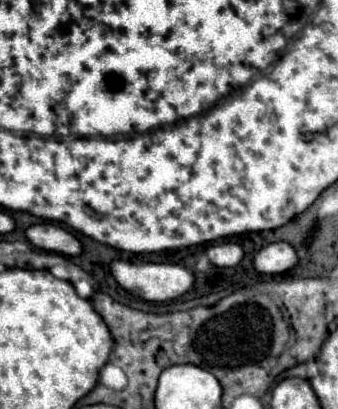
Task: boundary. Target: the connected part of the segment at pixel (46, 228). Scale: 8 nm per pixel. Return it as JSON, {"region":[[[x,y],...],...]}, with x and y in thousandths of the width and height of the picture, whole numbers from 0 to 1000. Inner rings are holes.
{"region":[[[107,548],[77,557],[71,572],[95,601],[142,616],[172,616],[189,626],[231,626],[243,616],[237,592],[201,562],[166,548]]]}

